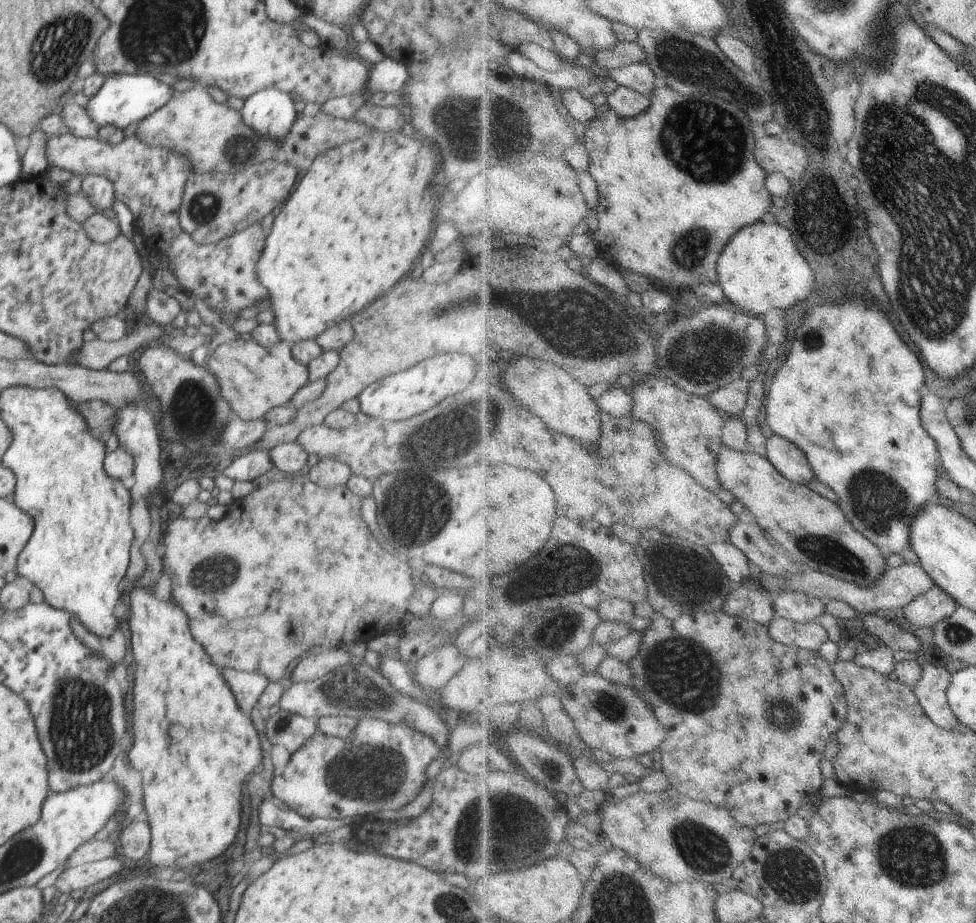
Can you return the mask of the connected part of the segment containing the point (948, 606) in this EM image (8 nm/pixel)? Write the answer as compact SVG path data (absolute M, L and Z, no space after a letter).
M934 585L904 610L904 616L917 627L933 627L943 618L950 616L958 606L957 602L938 585Z

